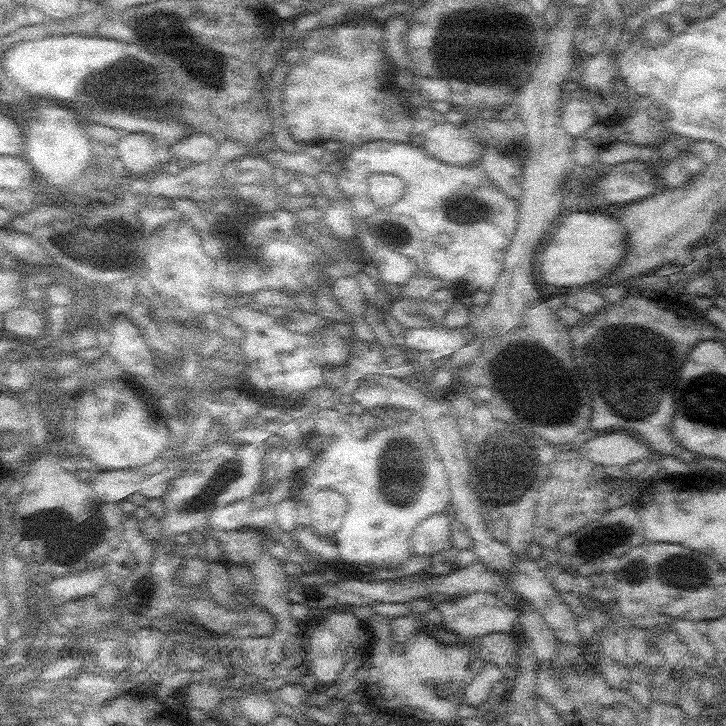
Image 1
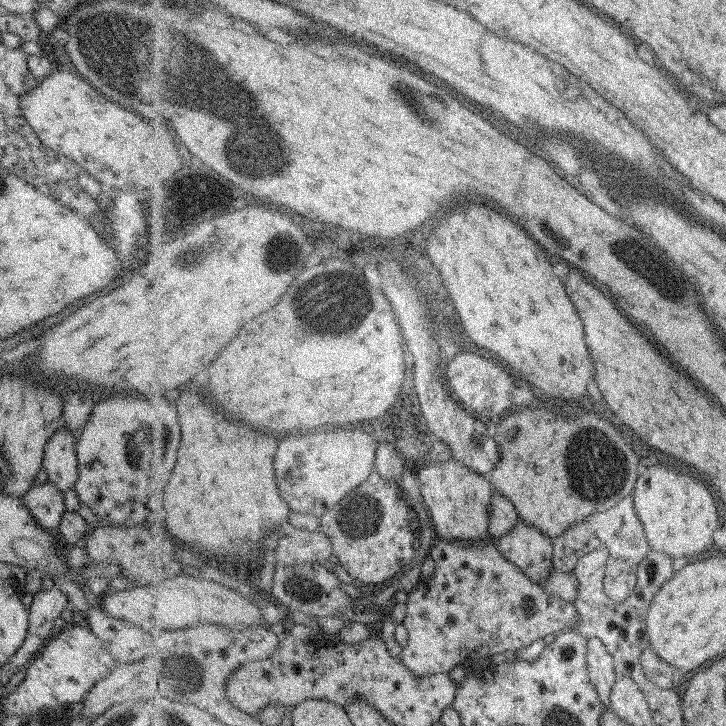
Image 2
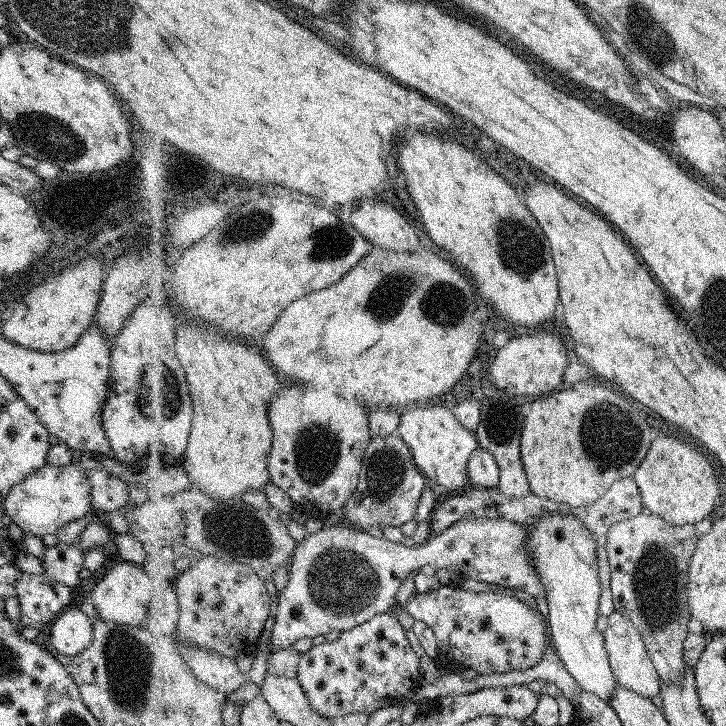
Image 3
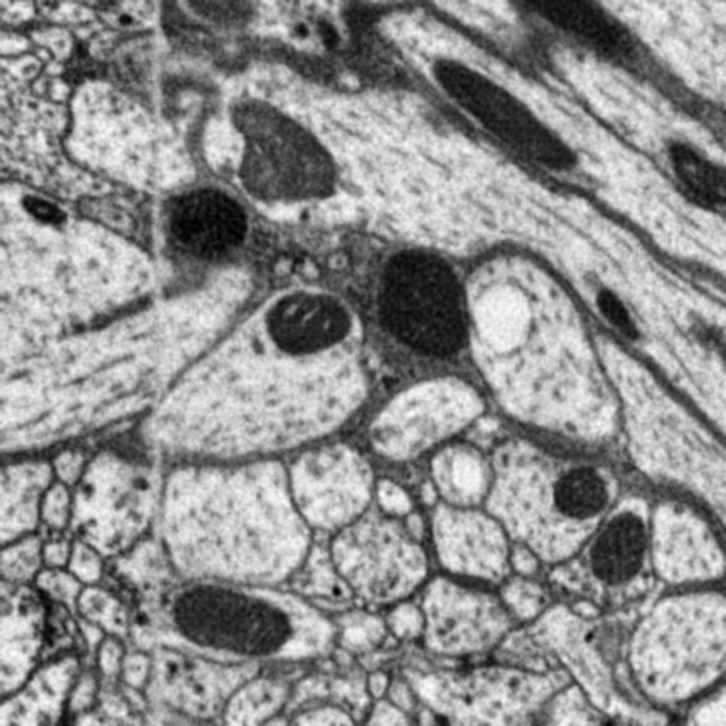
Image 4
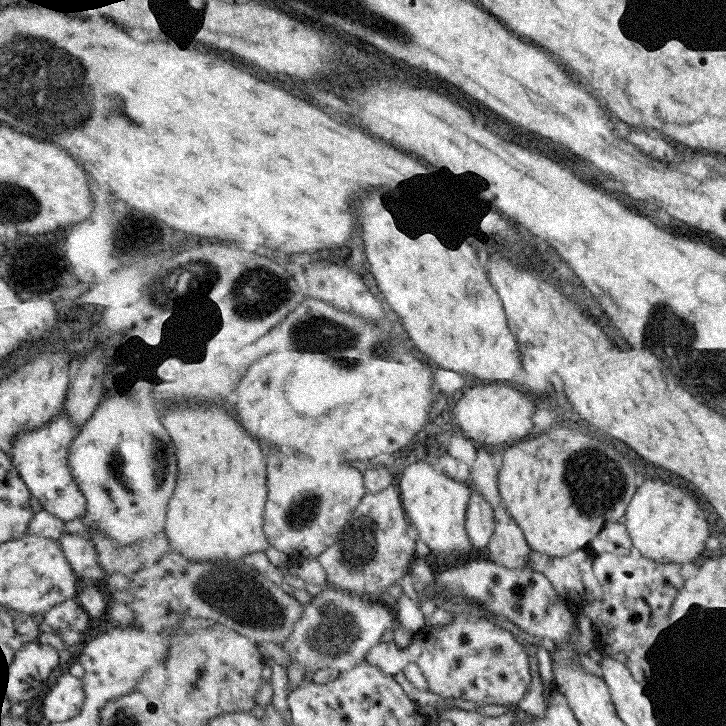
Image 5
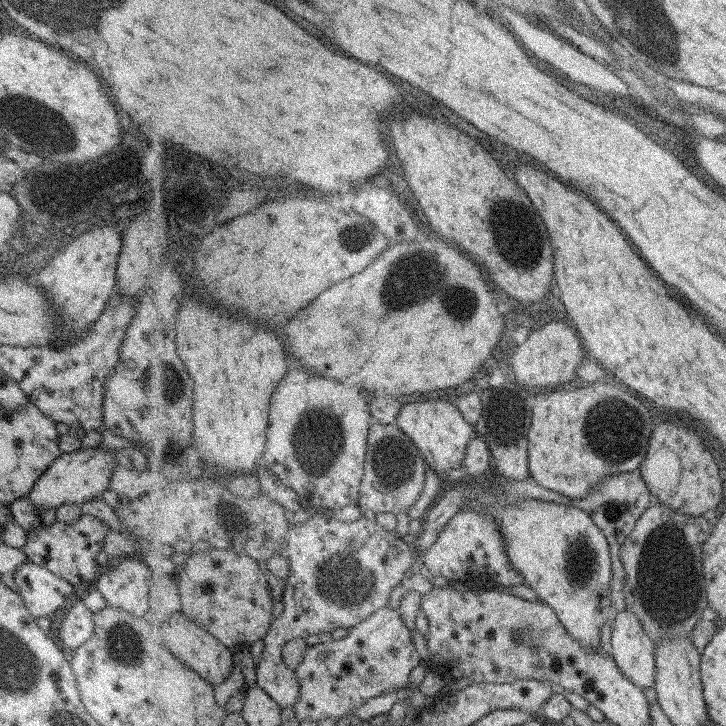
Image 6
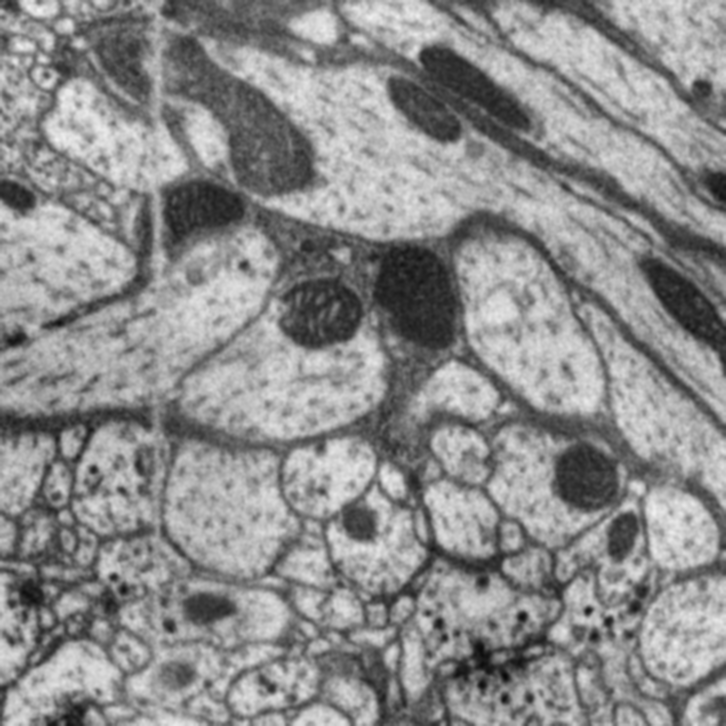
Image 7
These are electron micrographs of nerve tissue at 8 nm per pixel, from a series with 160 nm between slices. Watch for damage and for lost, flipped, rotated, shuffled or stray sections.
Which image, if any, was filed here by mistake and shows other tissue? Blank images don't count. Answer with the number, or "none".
1

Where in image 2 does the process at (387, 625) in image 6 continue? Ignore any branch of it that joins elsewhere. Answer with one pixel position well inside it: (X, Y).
(301, 671)

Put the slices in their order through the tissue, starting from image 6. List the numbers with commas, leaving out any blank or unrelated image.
6, 3, 5, 2, 7, 4

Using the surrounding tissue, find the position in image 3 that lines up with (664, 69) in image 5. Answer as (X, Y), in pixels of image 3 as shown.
(723, 40)

